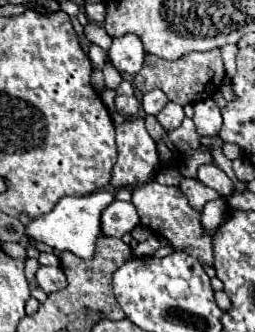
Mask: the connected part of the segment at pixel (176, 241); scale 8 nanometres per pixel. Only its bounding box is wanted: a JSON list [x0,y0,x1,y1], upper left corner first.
[131,181,213,265]

